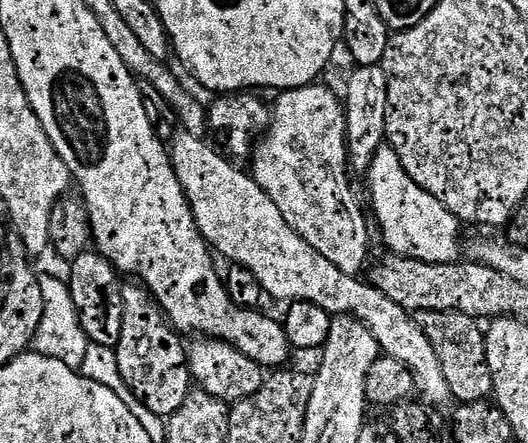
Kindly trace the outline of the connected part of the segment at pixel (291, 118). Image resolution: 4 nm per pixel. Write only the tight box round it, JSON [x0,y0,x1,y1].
[250,85,368,276]

